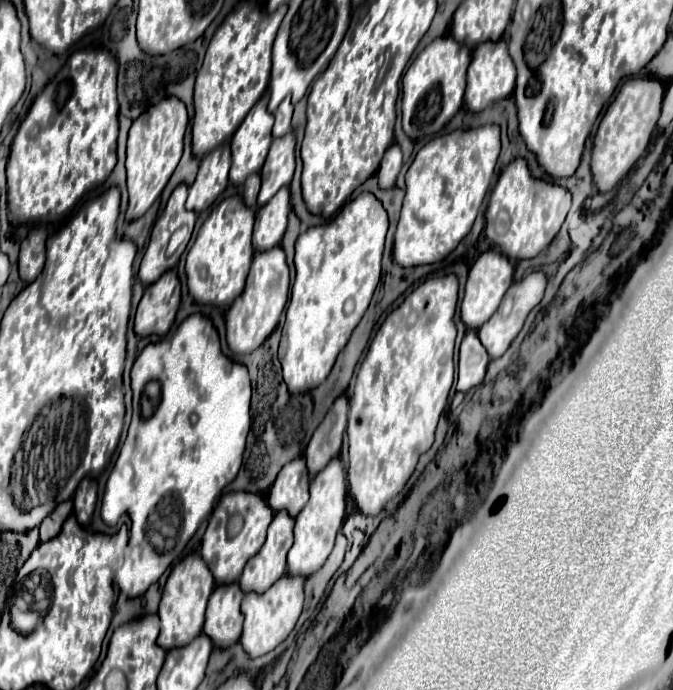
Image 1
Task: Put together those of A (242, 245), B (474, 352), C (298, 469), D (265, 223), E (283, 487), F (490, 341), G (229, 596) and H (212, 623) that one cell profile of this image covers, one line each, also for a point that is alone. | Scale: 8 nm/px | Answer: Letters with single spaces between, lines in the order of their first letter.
A
B
C E
D
F
G H

